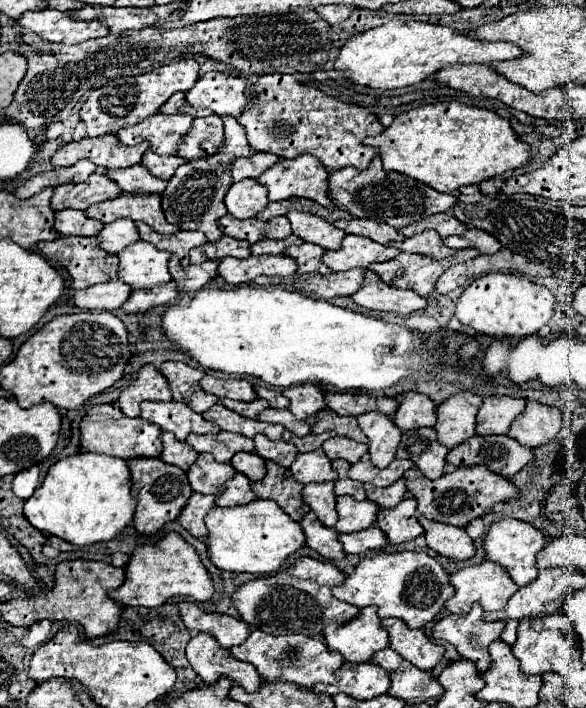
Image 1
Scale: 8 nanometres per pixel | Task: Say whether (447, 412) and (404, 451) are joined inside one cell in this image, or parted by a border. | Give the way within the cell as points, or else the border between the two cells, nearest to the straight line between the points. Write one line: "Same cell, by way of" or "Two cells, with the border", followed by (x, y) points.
Two cells, with the border (434, 428), (438, 436), (438, 441), (441, 441), (444, 445), (447, 445), (449, 450)

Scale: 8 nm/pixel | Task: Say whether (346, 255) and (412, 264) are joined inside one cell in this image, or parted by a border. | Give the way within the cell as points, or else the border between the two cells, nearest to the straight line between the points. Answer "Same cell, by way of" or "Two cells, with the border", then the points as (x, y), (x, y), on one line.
Two cells, with the border (368, 268), (368, 265), (371, 265), (372, 263), (389, 261), (390, 259), (397, 257), (399, 252)

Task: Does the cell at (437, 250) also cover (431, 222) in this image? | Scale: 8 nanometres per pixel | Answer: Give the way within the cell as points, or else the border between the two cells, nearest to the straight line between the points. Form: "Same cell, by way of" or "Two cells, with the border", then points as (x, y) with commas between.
Two cells, with the border (405, 238), (413, 237), (416, 233), (424, 232), (426, 229), (433, 229), (435, 232), (439, 233), (439, 236), (442, 236), (443, 238)

